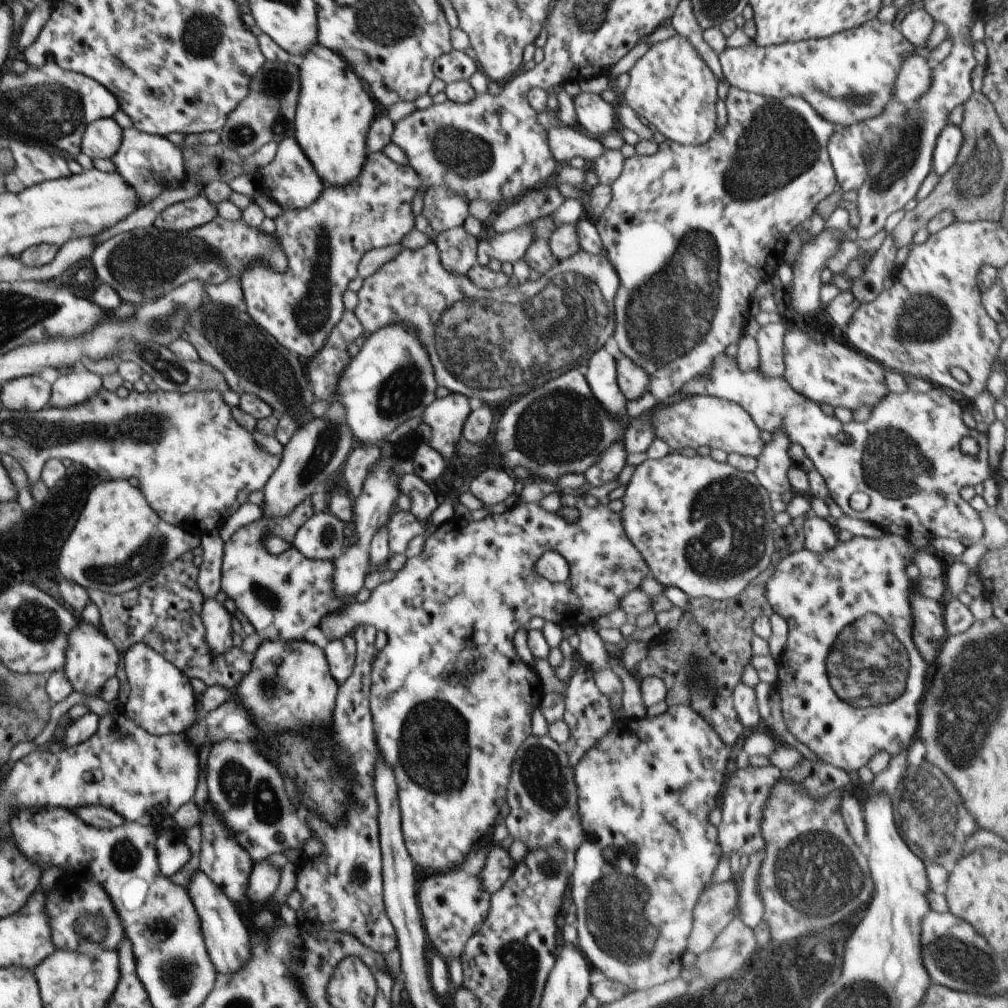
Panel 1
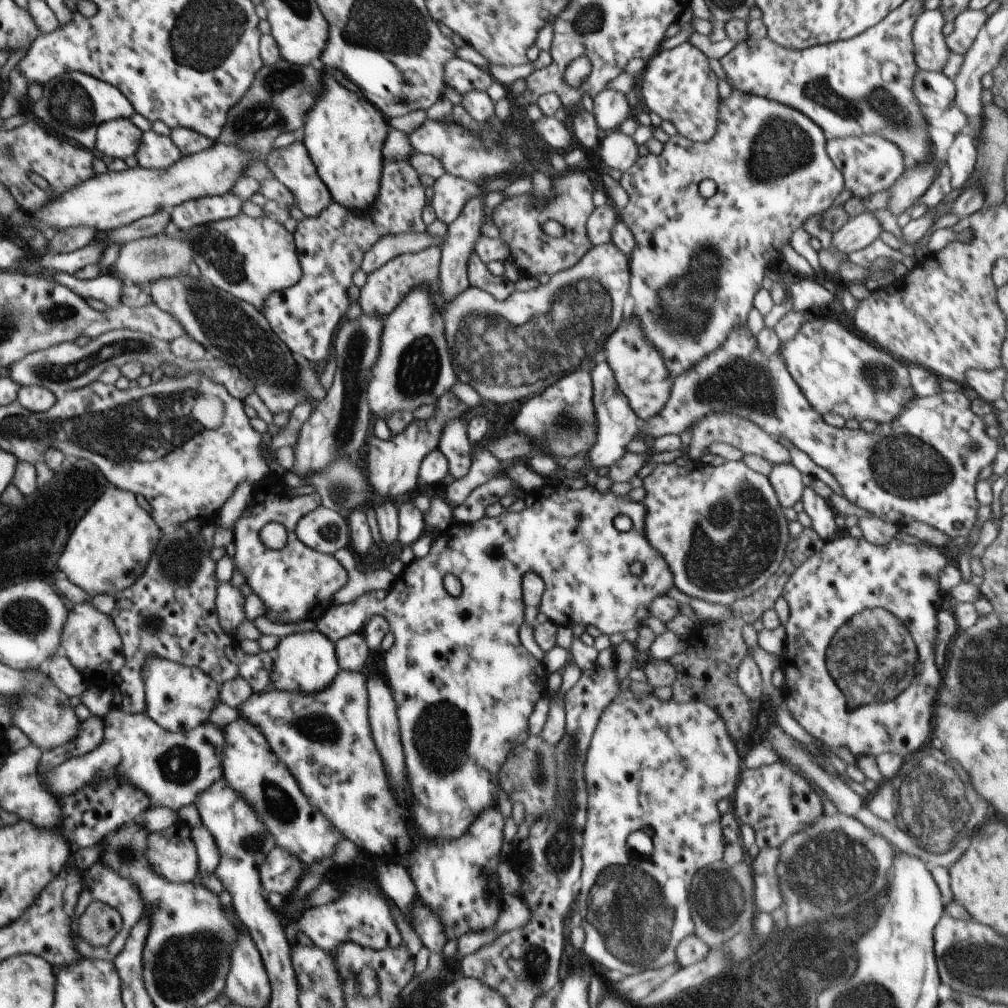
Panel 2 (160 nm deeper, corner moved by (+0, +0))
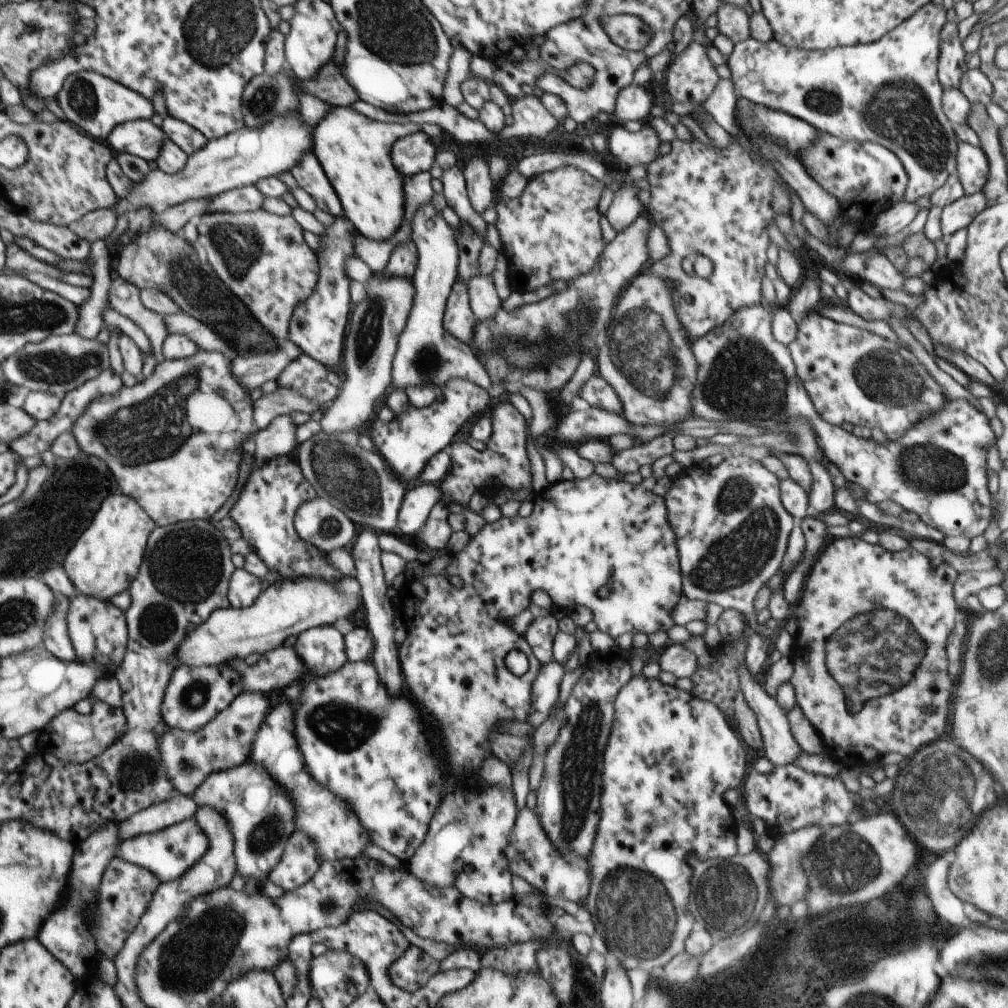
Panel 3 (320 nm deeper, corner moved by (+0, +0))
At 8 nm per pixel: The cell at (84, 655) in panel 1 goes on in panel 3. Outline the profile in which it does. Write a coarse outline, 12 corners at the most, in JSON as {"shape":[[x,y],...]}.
{"shape":[[81,593],[67,629],[77,659],[121,665],[125,611]]}

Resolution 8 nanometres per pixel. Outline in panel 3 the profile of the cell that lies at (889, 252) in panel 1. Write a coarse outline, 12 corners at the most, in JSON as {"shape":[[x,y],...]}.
{"shape":[[980,191],[964,195],[942,212],[944,239],[967,228],[988,208]]}

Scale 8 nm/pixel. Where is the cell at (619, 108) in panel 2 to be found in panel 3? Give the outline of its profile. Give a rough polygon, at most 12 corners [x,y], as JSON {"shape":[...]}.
{"shape":[[632,83],[618,93],[612,120],[651,119],[653,92]]}

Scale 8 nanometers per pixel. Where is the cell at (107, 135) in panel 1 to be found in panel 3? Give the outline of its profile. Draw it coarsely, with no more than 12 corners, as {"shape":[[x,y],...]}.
{"shape":[[150,119],[114,127],[106,144],[150,163],[169,140]]}

